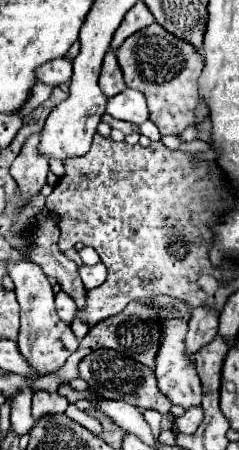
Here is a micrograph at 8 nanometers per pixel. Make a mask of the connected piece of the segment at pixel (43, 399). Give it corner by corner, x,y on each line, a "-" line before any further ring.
36,391
32,397
32,417
34,421
38,421
44,415
56,415
56,413
64,413
68,407
68,401
64,397
60,397
58,393
50,395
44,391

